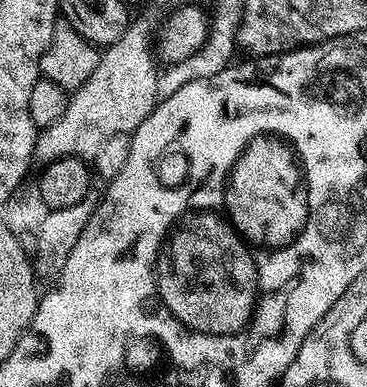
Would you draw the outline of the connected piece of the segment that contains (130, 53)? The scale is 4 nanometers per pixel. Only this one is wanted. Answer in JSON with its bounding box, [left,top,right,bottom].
[34,18,160,165]

